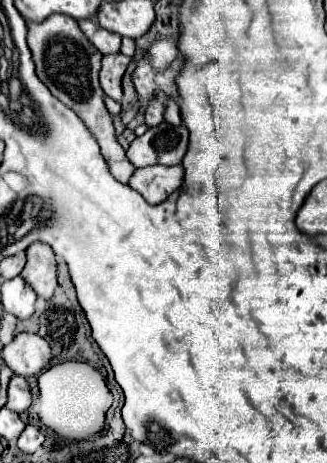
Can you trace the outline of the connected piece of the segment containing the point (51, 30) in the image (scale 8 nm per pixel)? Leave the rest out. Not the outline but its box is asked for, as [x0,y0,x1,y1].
[28,16,134,184]

